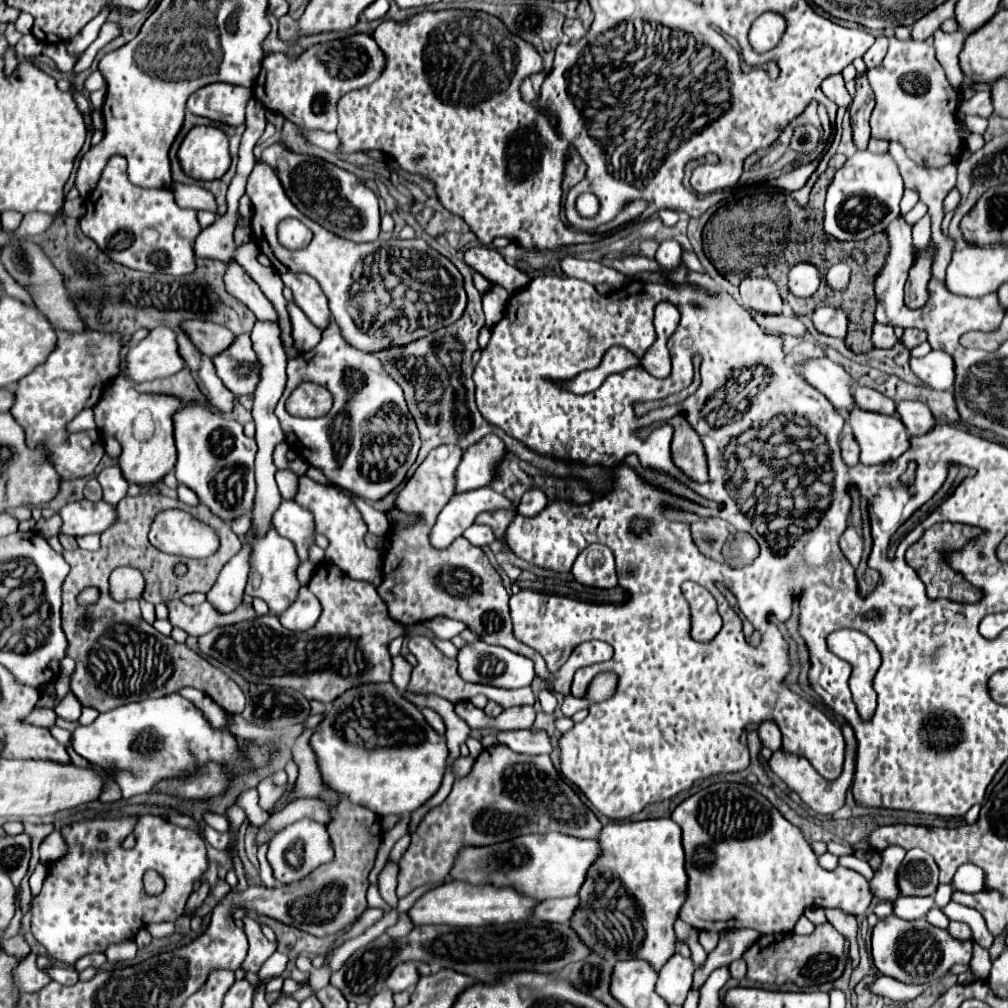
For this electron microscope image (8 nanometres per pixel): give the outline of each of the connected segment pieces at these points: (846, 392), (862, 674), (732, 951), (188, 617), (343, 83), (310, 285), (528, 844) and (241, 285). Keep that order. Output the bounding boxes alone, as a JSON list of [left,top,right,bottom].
[[802,360,856,412],[828,630,882,720],[692,928,760,990],[168,600,254,636],[254,32,386,132],[282,272,330,330],[450,832,602,902],[224,262,280,324]]

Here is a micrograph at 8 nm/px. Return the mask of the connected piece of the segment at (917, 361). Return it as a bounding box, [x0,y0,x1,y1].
[912,350,954,390]

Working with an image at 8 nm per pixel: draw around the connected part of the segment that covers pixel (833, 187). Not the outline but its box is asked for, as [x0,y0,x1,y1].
[826,150,904,240]

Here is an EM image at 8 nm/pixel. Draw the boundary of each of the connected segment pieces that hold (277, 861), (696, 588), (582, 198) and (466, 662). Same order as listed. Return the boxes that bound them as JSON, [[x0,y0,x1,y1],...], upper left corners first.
[[266,818,334,886],[682,582,722,642],[576,193,599,218],[456,640,536,688]]

